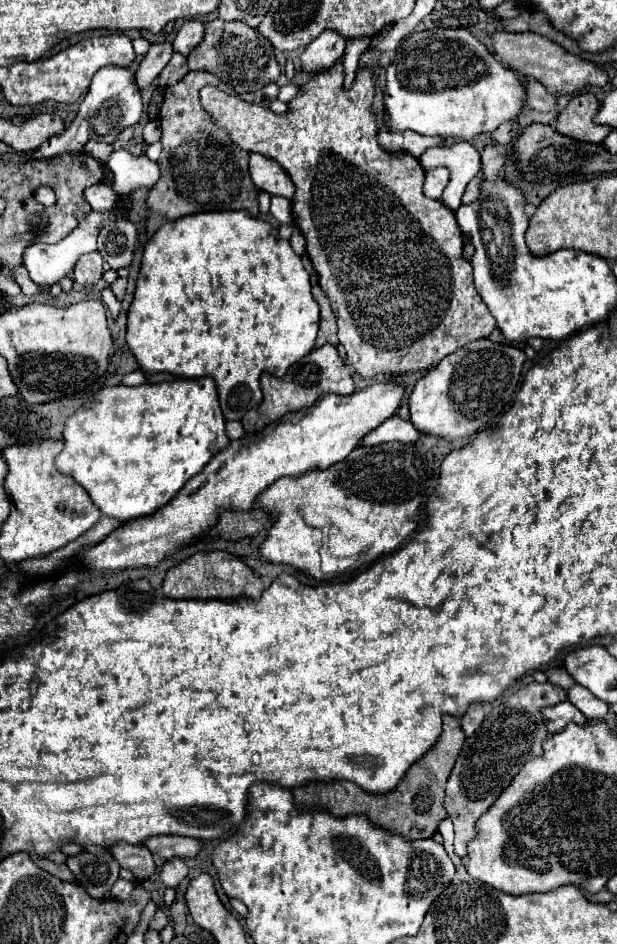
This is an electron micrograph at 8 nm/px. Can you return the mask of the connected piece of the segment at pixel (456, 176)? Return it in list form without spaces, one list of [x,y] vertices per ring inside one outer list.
[[[462,140],[446,148],[426,150],[426,154],[420,158],[420,164],[424,168],[444,166],[450,170],[450,182],[444,188],[444,194],[440,200],[450,210],[458,210],[466,184],[480,172],[480,154],[470,142]]]

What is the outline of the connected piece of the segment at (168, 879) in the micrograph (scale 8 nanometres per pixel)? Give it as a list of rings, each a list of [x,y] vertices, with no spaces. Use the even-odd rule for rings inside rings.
[[[172,858],[164,862],[160,868],[160,880],[164,882],[164,886],[170,886],[170,888],[176,888],[180,880],[186,878],[186,874],[188,874],[188,868],[182,858]]]

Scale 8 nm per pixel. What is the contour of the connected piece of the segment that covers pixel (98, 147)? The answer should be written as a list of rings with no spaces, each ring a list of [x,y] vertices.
[[[88,142],[86,146],[84,146],[84,150],[90,154],[90,156],[96,156],[100,162],[104,162],[106,164],[106,160],[108,160],[108,152],[110,150],[114,150],[110,144],[104,144],[104,142]]]

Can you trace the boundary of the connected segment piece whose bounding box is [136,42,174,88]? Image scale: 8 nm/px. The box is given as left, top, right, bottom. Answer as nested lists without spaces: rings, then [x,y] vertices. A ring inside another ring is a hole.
[[[160,42],[160,44],[152,44],[148,54],[144,56],[144,60],[140,62],[138,70],[136,70],[136,82],[140,88],[146,88],[160,72],[162,68],[170,62],[174,50],[170,42]]]

